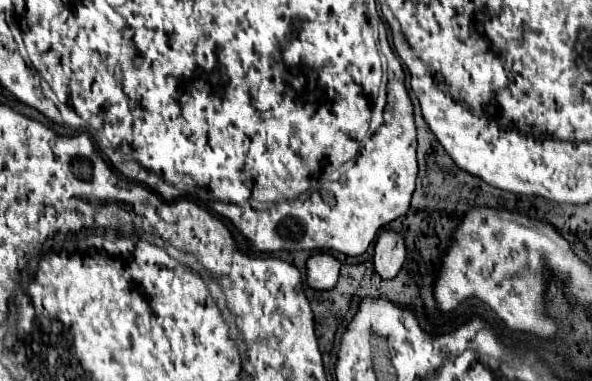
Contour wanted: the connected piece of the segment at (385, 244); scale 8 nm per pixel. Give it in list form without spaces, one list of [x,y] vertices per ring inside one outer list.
[[[384,230],[374,248],[374,268],[382,278],[394,278],[406,260],[406,242],[400,232]]]

